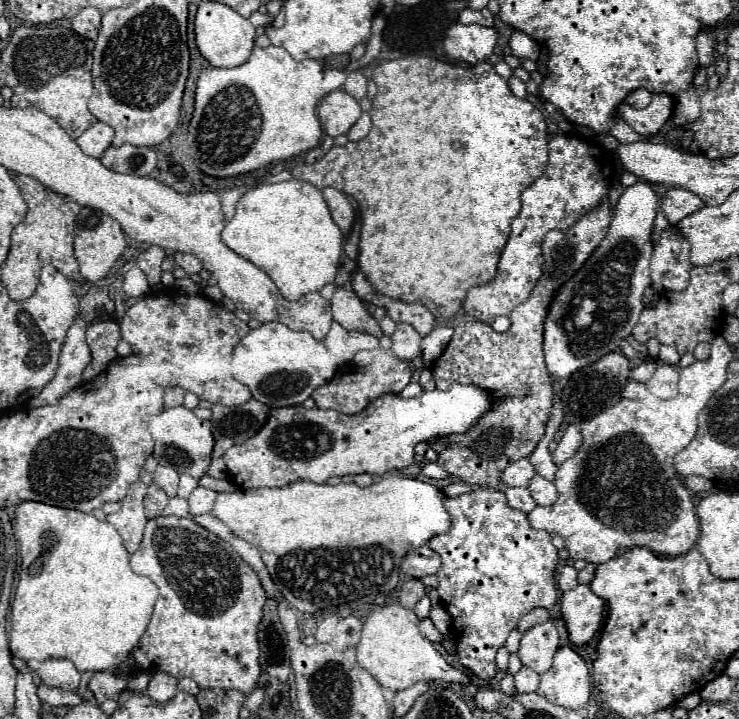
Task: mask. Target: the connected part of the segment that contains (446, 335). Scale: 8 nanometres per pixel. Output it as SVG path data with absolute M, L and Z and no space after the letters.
M437 325L427 337L421 339L421 351L423 351L423 361L427 367L433 365L433 361L441 355L443 347L449 343L453 335L453 329L447 325Z

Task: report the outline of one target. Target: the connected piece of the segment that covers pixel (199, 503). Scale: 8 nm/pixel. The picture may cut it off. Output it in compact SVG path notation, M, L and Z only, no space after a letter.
M197 487L191 495L189 495L189 509L191 509L191 515L201 515L201 513L209 513L211 511L211 505L215 501L215 491L207 489L207 487Z

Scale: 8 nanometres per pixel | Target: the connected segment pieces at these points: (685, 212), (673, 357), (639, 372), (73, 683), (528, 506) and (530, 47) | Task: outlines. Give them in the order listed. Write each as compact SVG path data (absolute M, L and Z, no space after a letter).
M671 187L663 201L661 201L661 207L663 207L663 213L665 217L669 219L671 225L677 225L681 223L685 217L697 213L699 209L705 207L705 203L701 201L699 195L695 195L693 191L689 189L683 189L683 187Z
M661 345L659 357L661 357L665 363L669 363L669 365L679 365L679 361L681 361L681 353L679 353L675 347L671 347L671 345Z
M641 363L639 367L633 367L633 371L631 371L631 381L647 383L647 379L653 375L653 371L655 371L655 365L653 365L653 363Z
M45 659L39 665L37 675L47 687L57 687L67 691L75 691L81 679L81 673L75 669L75 665L69 659Z
M501 487L501 491L507 497L507 505L513 509L519 509L523 513L531 513L535 507L533 497L529 495L527 487Z
M515 31L511 35L509 47L511 47L513 55L519 57L519 59L533 59L533 61L537 61L537 57L539 57L537 41L533 37L529 37L527 33L523 33L523 31Z

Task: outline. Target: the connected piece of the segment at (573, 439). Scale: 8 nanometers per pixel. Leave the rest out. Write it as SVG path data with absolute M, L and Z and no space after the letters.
M569 427L569 429L563 433L563 437L559 439L555 451L551 453L553 461L555 461L557 465L561 465L563 461L567 461L567 459L577 451L579 443L581 443L581 435L579 435L579 431L577 431L575 427Z

